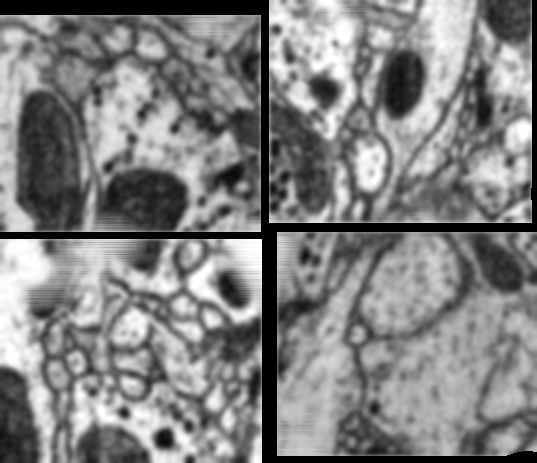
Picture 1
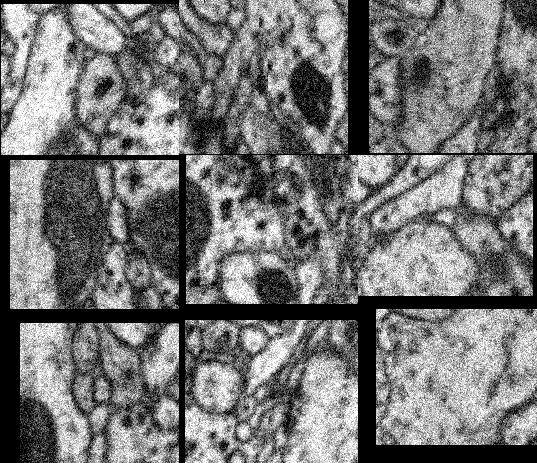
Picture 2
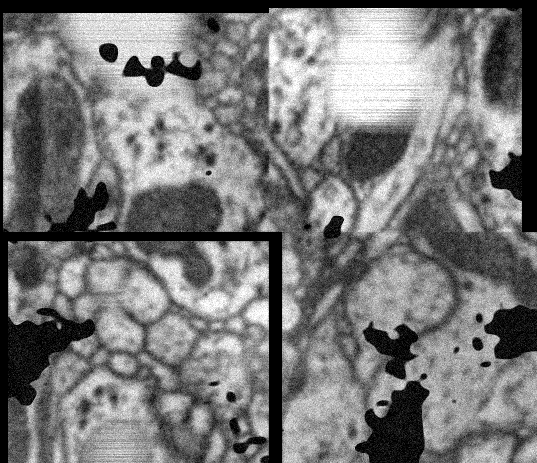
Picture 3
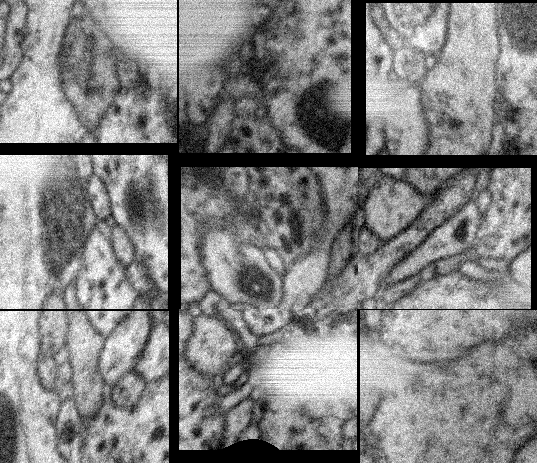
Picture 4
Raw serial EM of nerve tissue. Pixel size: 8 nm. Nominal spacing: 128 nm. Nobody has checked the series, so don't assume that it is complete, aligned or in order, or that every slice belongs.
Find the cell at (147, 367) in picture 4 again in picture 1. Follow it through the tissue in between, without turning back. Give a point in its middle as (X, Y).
(139, 363)

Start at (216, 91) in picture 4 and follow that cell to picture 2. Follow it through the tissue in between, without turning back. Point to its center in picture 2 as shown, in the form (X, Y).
(245, 43)

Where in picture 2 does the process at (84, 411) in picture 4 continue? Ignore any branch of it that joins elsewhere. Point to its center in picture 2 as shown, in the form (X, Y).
(121, 365)

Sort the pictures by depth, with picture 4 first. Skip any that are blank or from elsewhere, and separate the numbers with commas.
4, 2, 1, 3

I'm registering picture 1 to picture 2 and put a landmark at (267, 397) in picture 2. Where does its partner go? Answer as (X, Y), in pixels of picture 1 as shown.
(233, 374)

